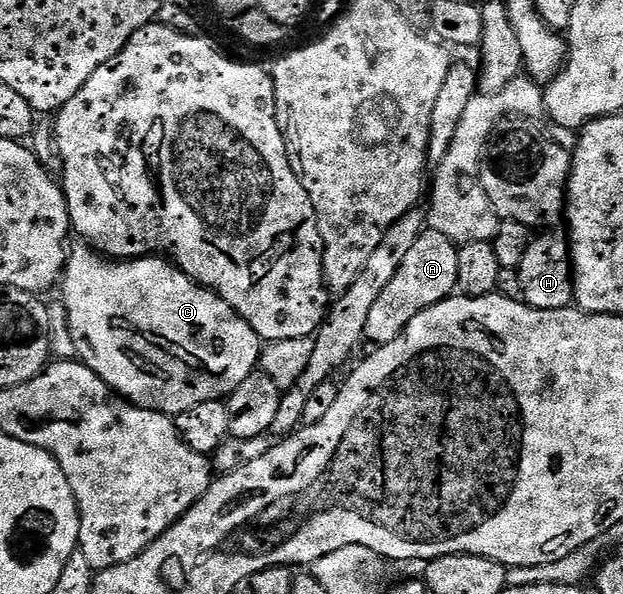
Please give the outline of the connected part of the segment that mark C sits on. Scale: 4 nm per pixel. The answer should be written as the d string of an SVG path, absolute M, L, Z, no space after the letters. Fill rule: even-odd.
M78 245L78 248L71 250L66 257L66 269L62 272L60 280L60 298L66 307L66 323L70 326L72 341L76 341L78 359L92 368L104 382L108 384L123 399L135 403L138 407L146 407L150 411L161 411L163 415L171 417L179 415L184 409L192 409L192 405L200 405L200 401L212 401L229 397L249 375L254 374L262 358L263 340L224 301L219 295L209 291L207 287L202 287L187 277L179 267L162 257L147 257L145 259L131 259L129 261L115 261L97 251L89 245Z

